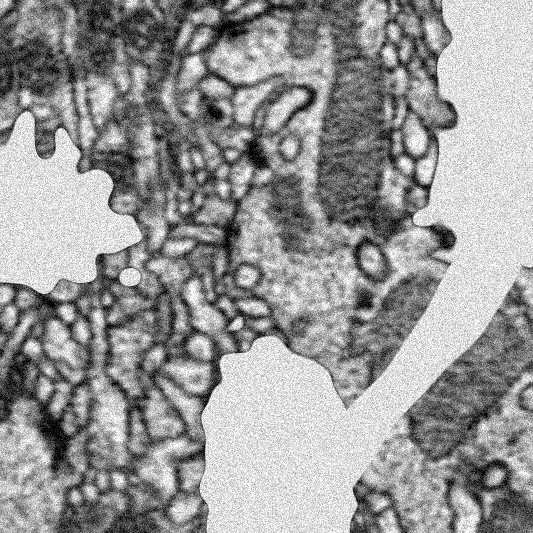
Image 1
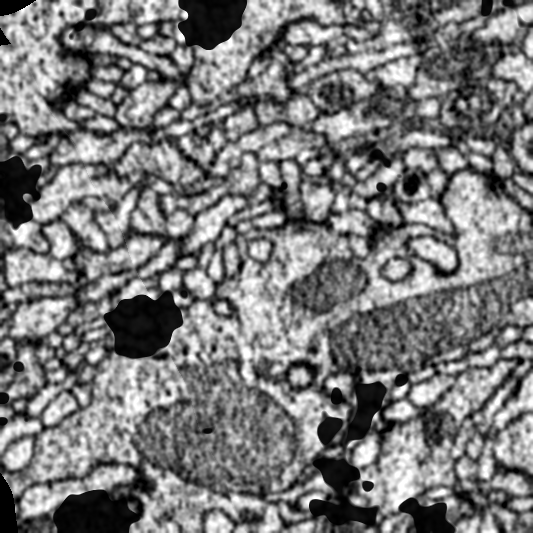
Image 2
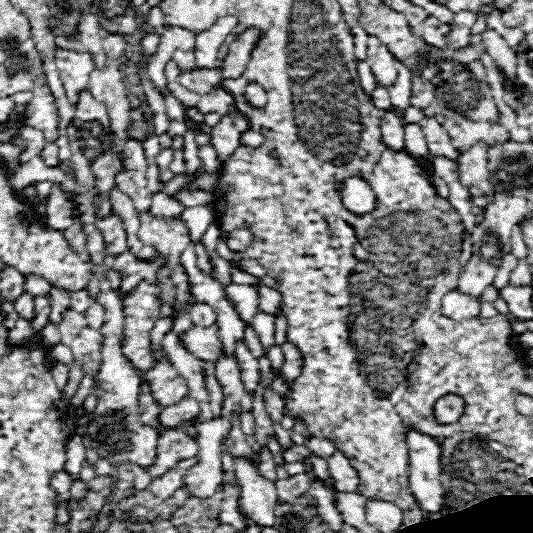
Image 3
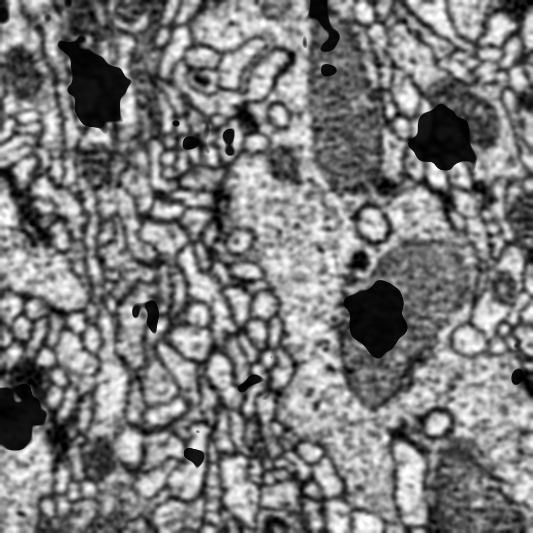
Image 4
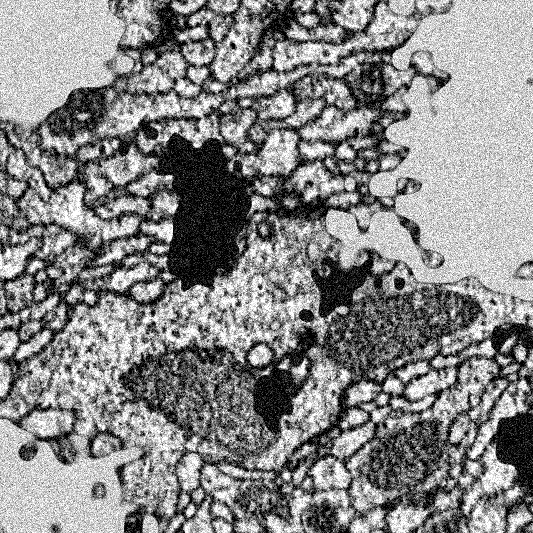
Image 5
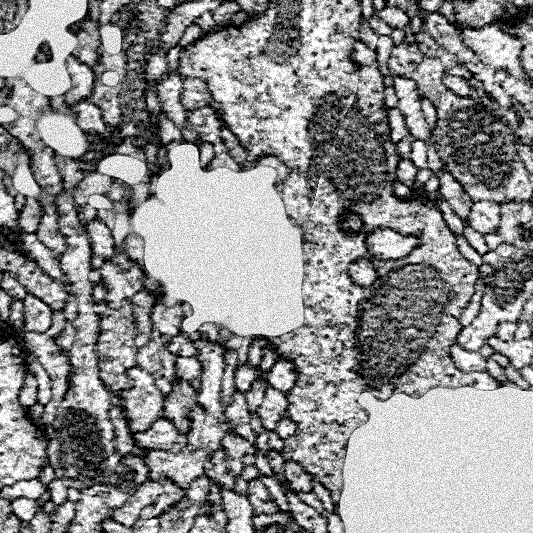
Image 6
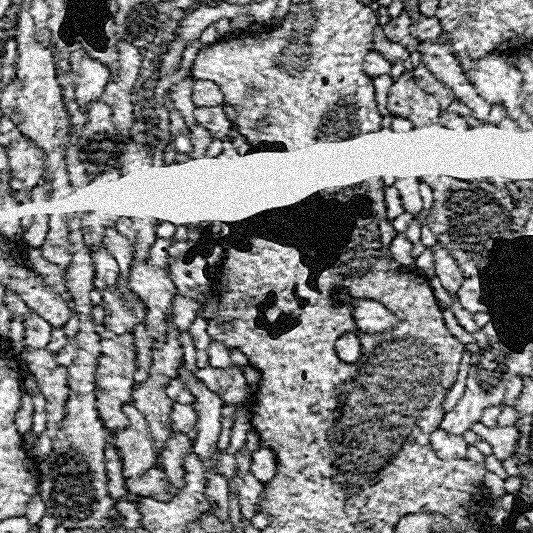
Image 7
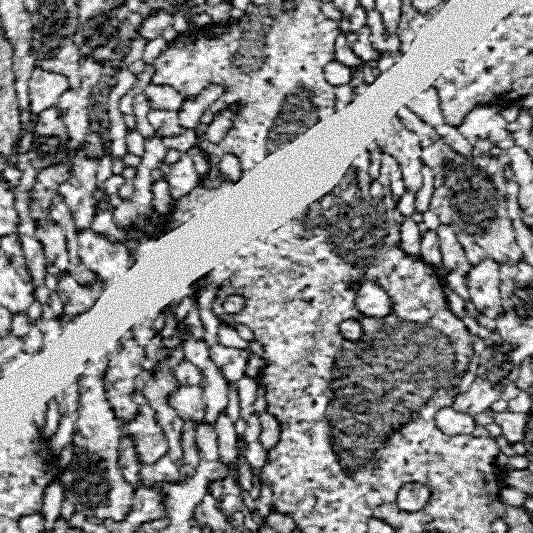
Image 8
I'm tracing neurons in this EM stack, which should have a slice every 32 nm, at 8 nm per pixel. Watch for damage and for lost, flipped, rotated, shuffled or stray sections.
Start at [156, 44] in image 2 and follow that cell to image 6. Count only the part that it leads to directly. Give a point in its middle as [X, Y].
[3, 301]

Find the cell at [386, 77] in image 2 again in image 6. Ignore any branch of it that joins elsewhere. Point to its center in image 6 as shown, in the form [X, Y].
[79, 85]

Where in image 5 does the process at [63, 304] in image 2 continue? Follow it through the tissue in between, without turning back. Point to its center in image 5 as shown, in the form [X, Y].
[9, 263]

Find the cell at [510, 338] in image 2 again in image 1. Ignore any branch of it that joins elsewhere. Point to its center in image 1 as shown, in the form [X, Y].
[389, 55]

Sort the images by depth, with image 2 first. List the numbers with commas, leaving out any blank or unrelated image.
2, 1, 4, 3, 8, 5, 7, 6

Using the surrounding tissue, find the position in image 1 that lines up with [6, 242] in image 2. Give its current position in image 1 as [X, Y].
[188, 528]

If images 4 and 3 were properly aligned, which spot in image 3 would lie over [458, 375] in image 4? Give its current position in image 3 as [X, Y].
[450, 340]

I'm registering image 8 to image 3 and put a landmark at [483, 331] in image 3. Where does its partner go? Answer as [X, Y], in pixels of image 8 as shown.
[471, 448]

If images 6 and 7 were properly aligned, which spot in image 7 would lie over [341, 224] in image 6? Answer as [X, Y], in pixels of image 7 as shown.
[331, 298]

